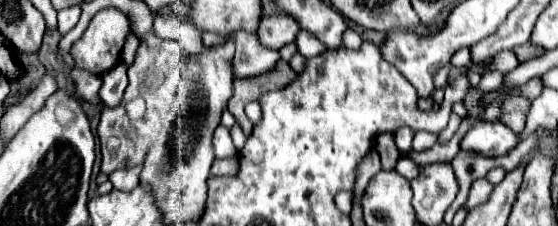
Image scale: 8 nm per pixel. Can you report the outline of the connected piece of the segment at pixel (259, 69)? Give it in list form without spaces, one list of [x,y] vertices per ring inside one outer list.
[[[238,30],[236,32],[236,54],[234,54],[234,70],[238,78],[262,76],[274,70],[278,64],[280,54],[276,50],[266,50],[258,42],[256,34]]]

